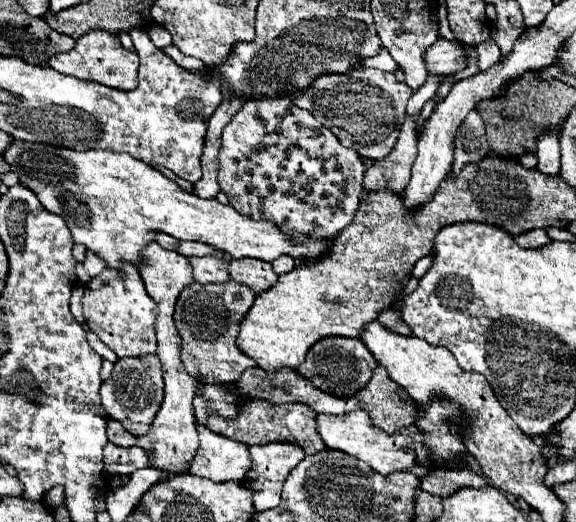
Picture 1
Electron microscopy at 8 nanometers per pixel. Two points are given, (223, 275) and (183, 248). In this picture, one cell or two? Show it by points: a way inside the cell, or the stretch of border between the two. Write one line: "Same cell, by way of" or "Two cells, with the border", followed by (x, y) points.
Two cells, with the border (189, 259), (191, 259), (192, 257), (205, 257), (210, 255), (215, 255), (218, 257), (228, 257)

